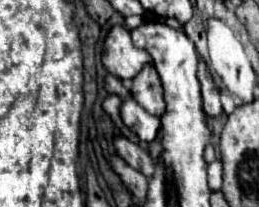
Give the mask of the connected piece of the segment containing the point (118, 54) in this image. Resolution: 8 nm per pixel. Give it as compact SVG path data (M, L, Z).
M117 24L103 42L101 62L113 76L131 80L147 62L151 62L151 56L145 50L135 48L129 30Z

